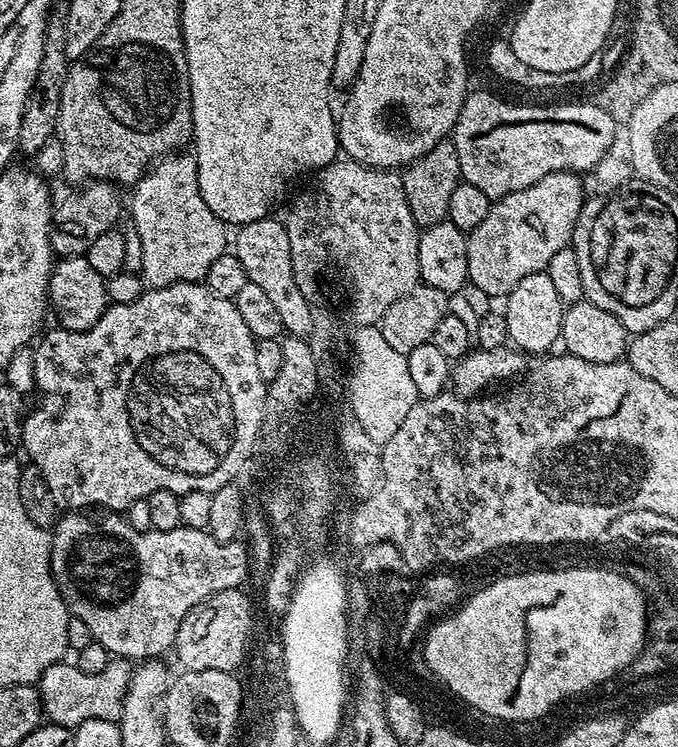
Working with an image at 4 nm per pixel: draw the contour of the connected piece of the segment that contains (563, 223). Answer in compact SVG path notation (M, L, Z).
M572 170L546 174L534 186L501 196L493 203L486 218L467 233L466 262L471 284L493 298L507 297L522 278L545 271L550 258L571 245L574 226L586 199L576 176L579 175Z

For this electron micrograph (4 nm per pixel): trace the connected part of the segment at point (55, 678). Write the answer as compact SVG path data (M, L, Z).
M123 658L109 659L106 670L98 674L82 674L82 670L78 670L72 662L50 665L38 681L45 717L51 723L70 729L86 722L86 718L119 721L133 671L133 665Z

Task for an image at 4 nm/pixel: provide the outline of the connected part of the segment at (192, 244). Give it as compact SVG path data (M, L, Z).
M184 155L157 160L131 189L130 223L138 230L138 238L142 238L142 279L148 288L203 281L206 270L230 244L229 229L202 198L195 155Z

